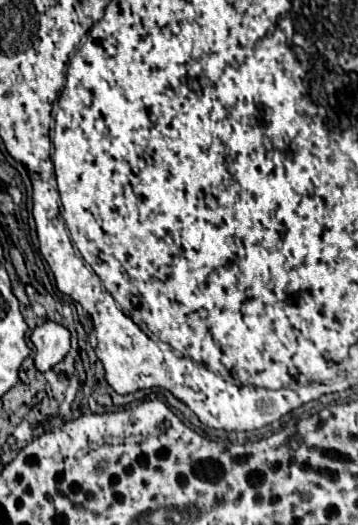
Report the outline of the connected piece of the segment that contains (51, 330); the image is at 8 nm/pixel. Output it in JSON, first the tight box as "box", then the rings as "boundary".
{"box":[31,321,69,371],"boundary":[[[45,321],[35,327],[31,341],[35,345],[35,367],[39,371],[49,371],[69,353],[69,331],[55,321]]]}

